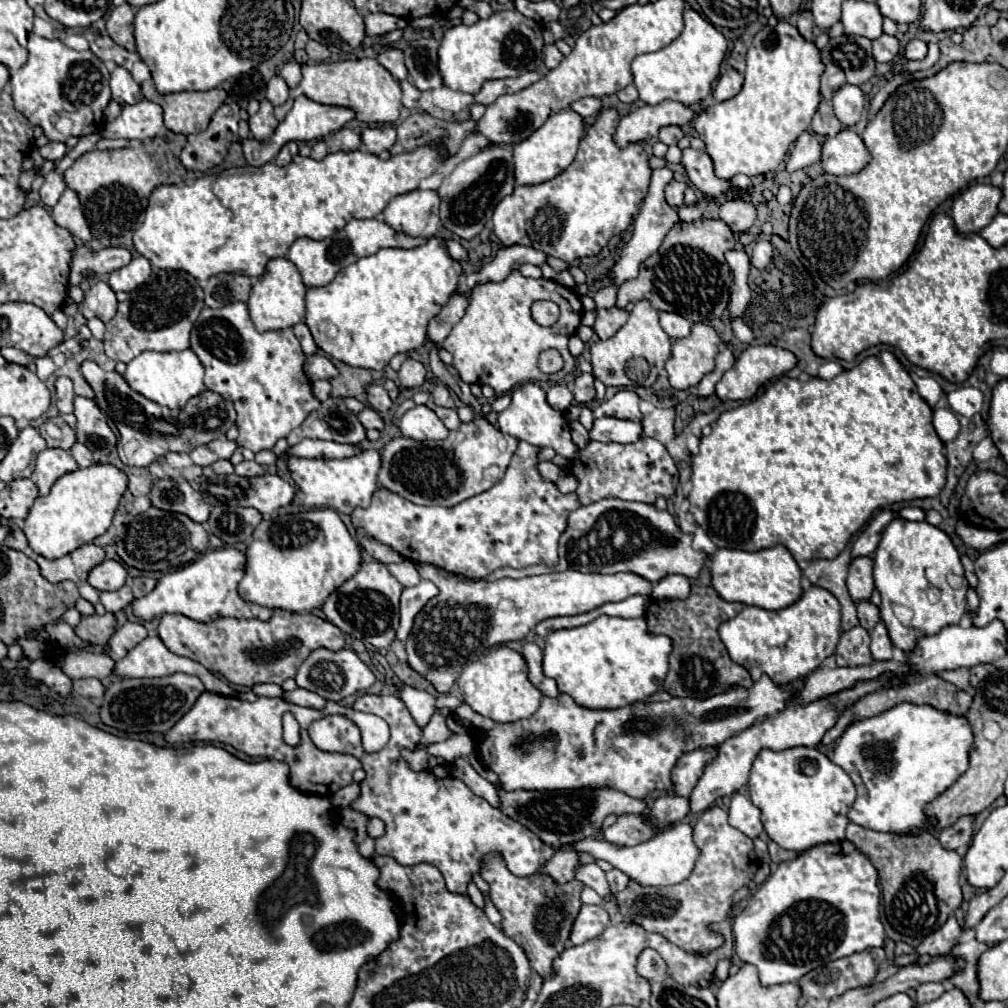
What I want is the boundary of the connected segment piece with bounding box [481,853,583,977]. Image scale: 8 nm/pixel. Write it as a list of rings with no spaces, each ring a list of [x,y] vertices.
[[[499,853],[487,855],[483,863],[485,865],[481,869],[481,877],[489,883],[491,901],[503,915],[501,929],[505,931],[505,935],[509,935],[515,943],[523,947],[531,969],[537,971],[541,977],[549,977],[551,961],[565,949],[567,933],[571,931],[571,921],[575,919],[575,913],[579,913],[579,895],[583,885],[573,885],[573,881],[565,885],[555,885],[549,877],[543,877],[539,873],[531,877],[515,877],[503,865]]]

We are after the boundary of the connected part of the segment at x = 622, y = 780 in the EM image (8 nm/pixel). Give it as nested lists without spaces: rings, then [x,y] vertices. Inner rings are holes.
[[[763,675],[751,689],[731,689],[731,693],[721,693],[719,697],[709,697],[707,701],[695,701],[695,699],[677,699],[673,697],[667,703],[633,703],[619,709],[585,709],[577,705],[569,695],[561,693],[557,699],[543,697],[543,703],[539,711],[529,717],[515,723],[495,723],[479,713],[475,713],[467,703],[463,703],[455,713],[461,719],[467,719],[475,725],[477,739],[477,751],[485,759],[487,767],[493,769],[505,791],[517,791],[517,789],[535,789],[535,791],[555,791],[555,789],[617,789],[627,793],[629,797],[643,799],[645,795],[653,791],[669,791],[671,787],[671,769],[675,761],[685,751],[683,735],[689,731],[697,743],[697,747],[705,747],[711,743],[719,743],[717,739],[727,739],[733,733],[739,733],[753,725],[753,721],[769,717],[773,713],[779,713],[785,709],[791,695],[781,689],[779,685],[771,683],[767,675]]]

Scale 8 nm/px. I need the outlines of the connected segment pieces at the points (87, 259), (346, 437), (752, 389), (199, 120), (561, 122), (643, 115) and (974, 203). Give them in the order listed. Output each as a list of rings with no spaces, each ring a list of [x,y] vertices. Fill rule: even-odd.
[[[77,245],[71,251],[71,273],[69,285],[81,285],[81,281],[93,275],[111,273],[131,261],[131,253],[123,247],[105,247],[101,251],[93,251],[87,245]]]
[[[329,397],[321,403],[321,407],[315,413],[311,413],[303,421],[303,425],[295,427],[289,433],[287,443],[297,445],[307,437],[357,445],[365,441],[365,429],[357,415],[347,409],[343,399]]]
[[[759,345],[759,347],[747,347],[737,363],[723,373],[721,381],[715,385],[715,395],[725,401],[745,401],[745,399],[751,399],[767,381],[775,379],[775,377],[781,377],[783,373],[787,373],[789,369],[793,369],[797,363],[795,355],[791,351],[785,351],[781,347],[775,347],[775,345]]]
[[[153,81],[141,83],[143,97],[149,101],[155,101],[163,107],[165,115],[165,127],[173,133],[191,135],[201,133],[211,123],[213,113],[221,107],[227,93],[225,89],[217,87],[211,91],[181,91],[181,93],[169,93],[159,95],[153,87]]]
[[[571,109],[553,113],[531,137],[523,139],[513,147],[517,185],[539,185],[563,173],[573,163],[581,137],[583,137],[583,117],[571,113]]]
[[[663,101],[659,105],[643,105],[635,109],[633,113],[621,117],[619,129],[615,133],[615,143],[617,145],[627,145],[637,143],[637,141],[647,141],[655,139],[659,129],[665,125],[687,125],[695,113],[679,103],[679,101]]]
[[[973,183],[959,193],[951,207],[951,217],[959,233],[979,233],[997,215],[1001,189]]]

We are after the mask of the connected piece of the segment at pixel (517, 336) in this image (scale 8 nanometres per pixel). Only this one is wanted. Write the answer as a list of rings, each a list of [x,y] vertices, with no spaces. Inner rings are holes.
[[[519,271],[511,273],[499,283],[479,283],[471,289],[471,303],[463,319],[453,327],[449,337],[441,343],[453,355],[453,367],[465,383],[491,385],[497,395],[511,391],[519,383],[527,381],[561,381],[573,371],[575,359],[567,351],[567,341],[575,335],[583,315],[583,305],[571,289],[549,279],[523,277]],[[539,299],[549,299],[559,305],[559,321],[551,327],[541,327],[531,317],[531,305]],[[575,299],[575,305],[571,303]],[[545,349],[557,349],[563,355],[565,367],[559,373],[545,375],[539,365],[539,353]]]

